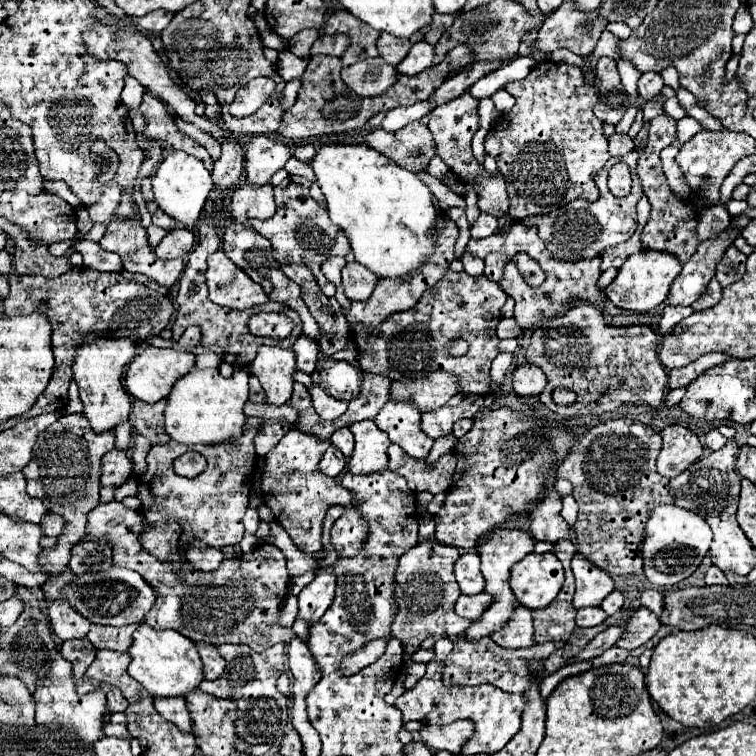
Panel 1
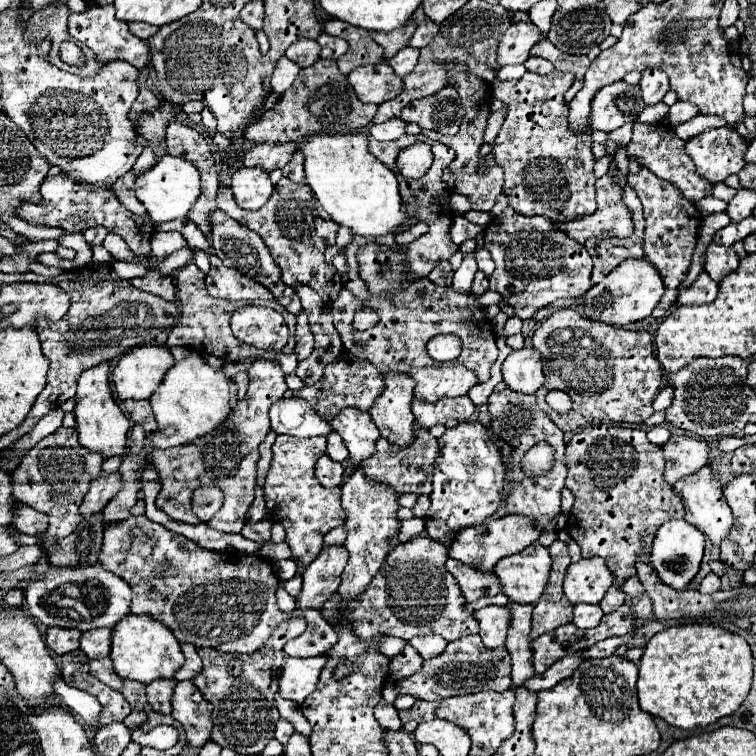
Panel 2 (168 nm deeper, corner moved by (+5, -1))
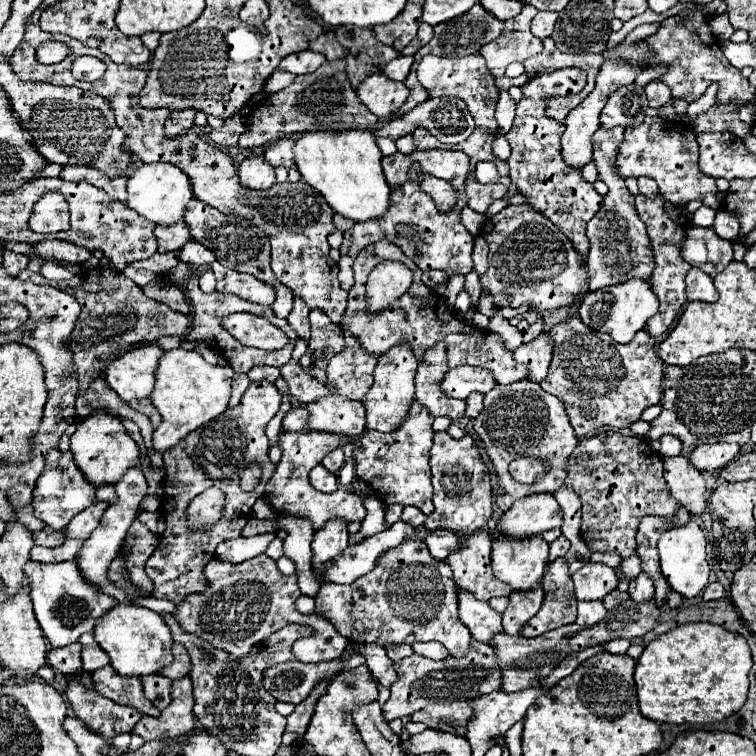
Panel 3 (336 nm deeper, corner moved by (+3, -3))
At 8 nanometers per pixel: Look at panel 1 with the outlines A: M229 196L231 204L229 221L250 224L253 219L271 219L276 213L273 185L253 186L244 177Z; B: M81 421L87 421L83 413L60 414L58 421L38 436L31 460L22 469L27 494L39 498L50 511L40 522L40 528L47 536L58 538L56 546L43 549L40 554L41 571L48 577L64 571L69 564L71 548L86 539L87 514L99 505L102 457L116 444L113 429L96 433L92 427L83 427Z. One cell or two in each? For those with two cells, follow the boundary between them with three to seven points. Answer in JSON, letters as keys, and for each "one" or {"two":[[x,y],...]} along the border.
{"A":"one","B":{"two":[[49,512],[55,512],[60,515],[66,523],[58,537]]}}

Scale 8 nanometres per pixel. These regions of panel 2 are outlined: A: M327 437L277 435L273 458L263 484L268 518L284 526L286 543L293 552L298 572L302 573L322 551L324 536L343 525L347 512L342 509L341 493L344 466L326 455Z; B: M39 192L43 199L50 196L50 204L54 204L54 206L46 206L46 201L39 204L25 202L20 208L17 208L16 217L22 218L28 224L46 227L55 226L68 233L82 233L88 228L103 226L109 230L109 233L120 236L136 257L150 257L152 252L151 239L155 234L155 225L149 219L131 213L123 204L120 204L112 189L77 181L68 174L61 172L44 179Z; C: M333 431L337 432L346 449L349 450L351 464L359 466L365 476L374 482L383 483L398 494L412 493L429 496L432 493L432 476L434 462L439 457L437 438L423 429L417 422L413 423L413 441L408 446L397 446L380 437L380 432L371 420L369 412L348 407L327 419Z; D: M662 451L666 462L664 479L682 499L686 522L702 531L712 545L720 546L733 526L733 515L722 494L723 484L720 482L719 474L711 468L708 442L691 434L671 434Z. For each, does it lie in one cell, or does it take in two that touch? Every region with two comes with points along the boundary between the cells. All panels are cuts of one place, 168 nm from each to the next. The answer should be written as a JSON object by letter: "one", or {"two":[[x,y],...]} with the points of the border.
{"A":{"two":[[325,455],[322,455],[314,464],[315,479],[325,487],[340,486]]},"B":"one","C":{"two":[[379,436],[375,441],[373,453],[357,465]]},"D":{"two":[[710,464],[703,465],[694,473],[680,477],[672,485]]}}

